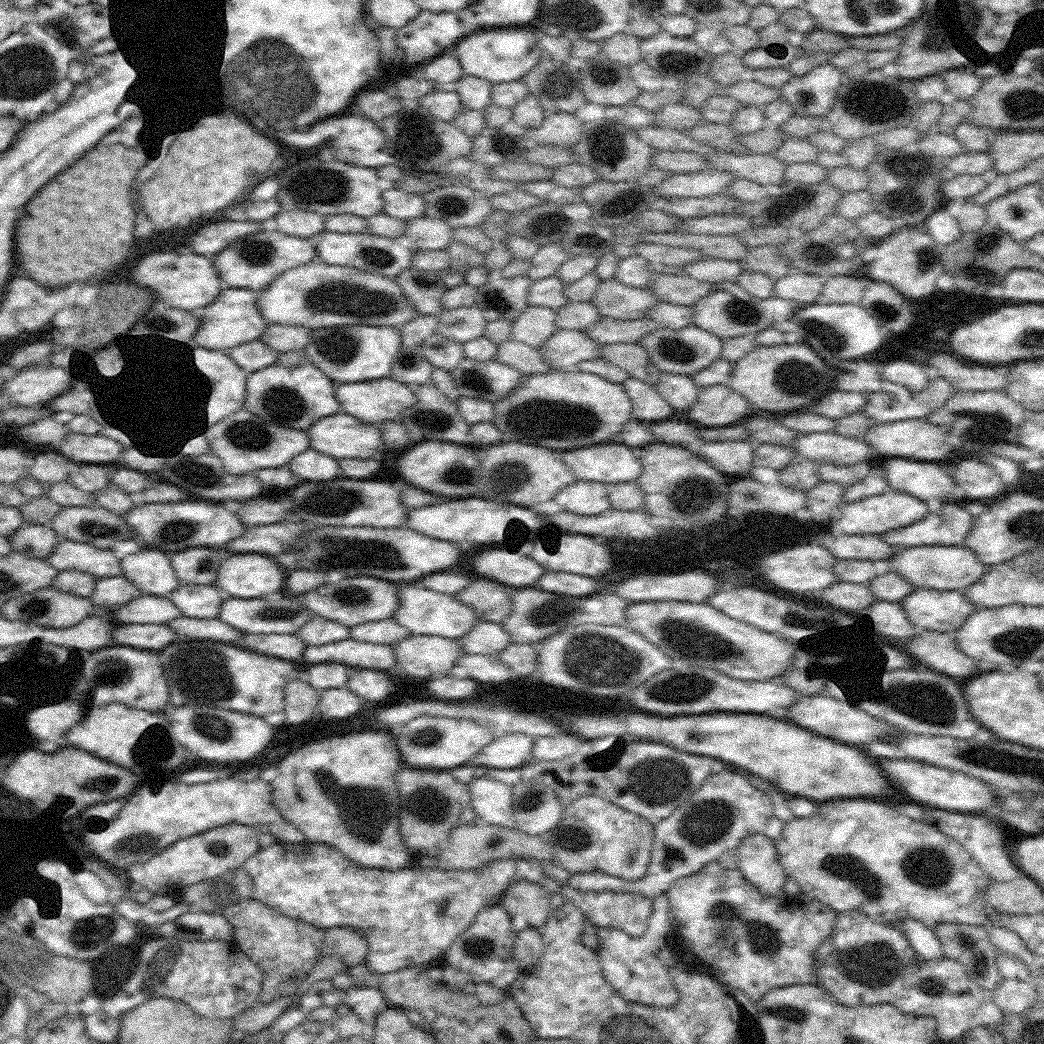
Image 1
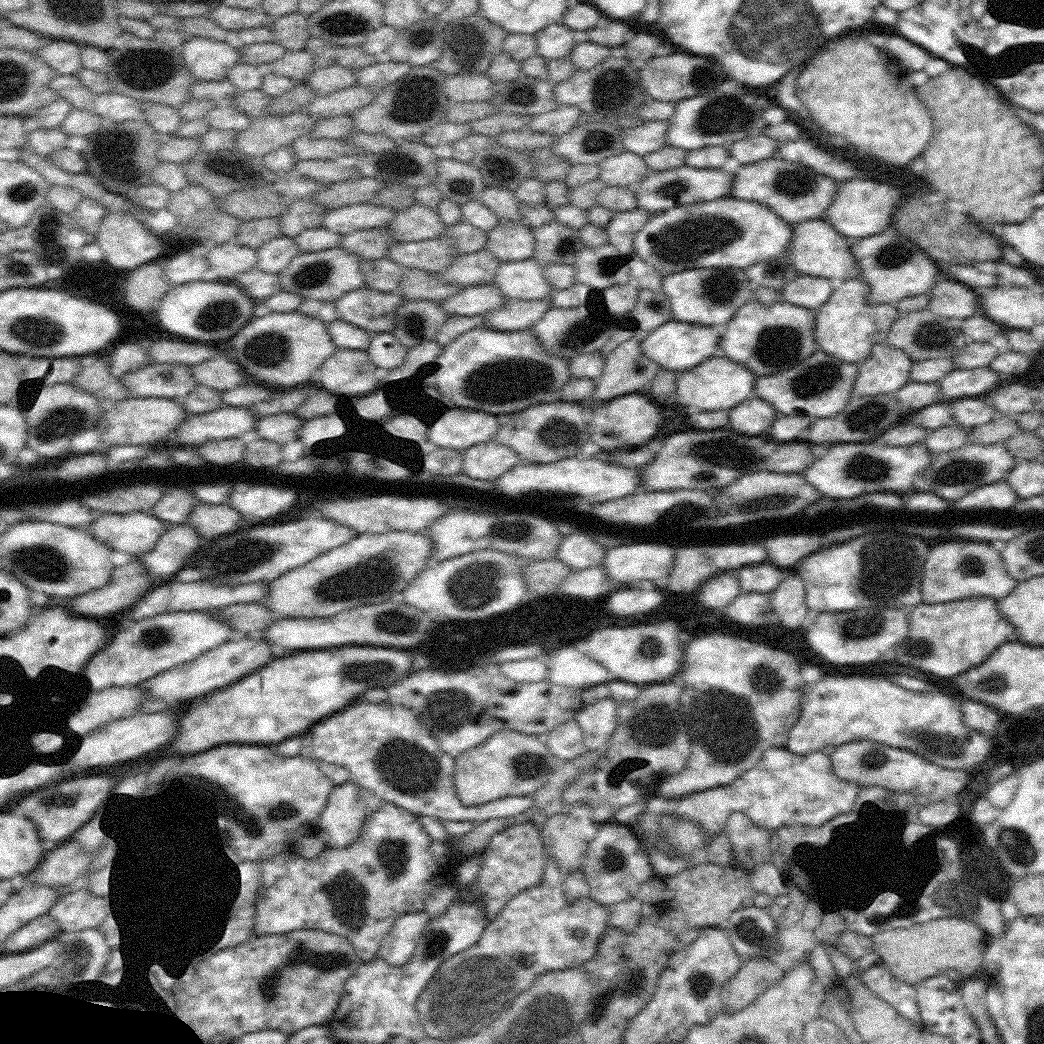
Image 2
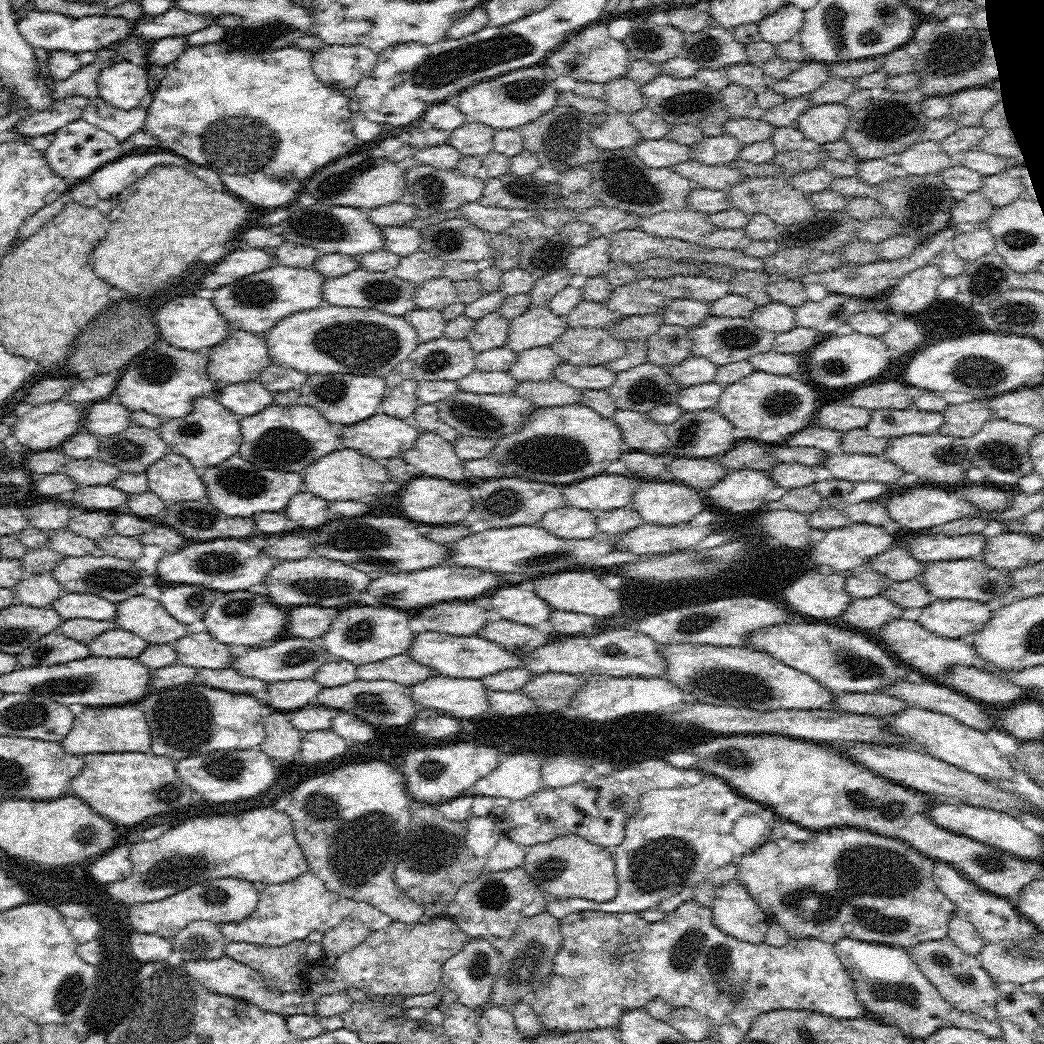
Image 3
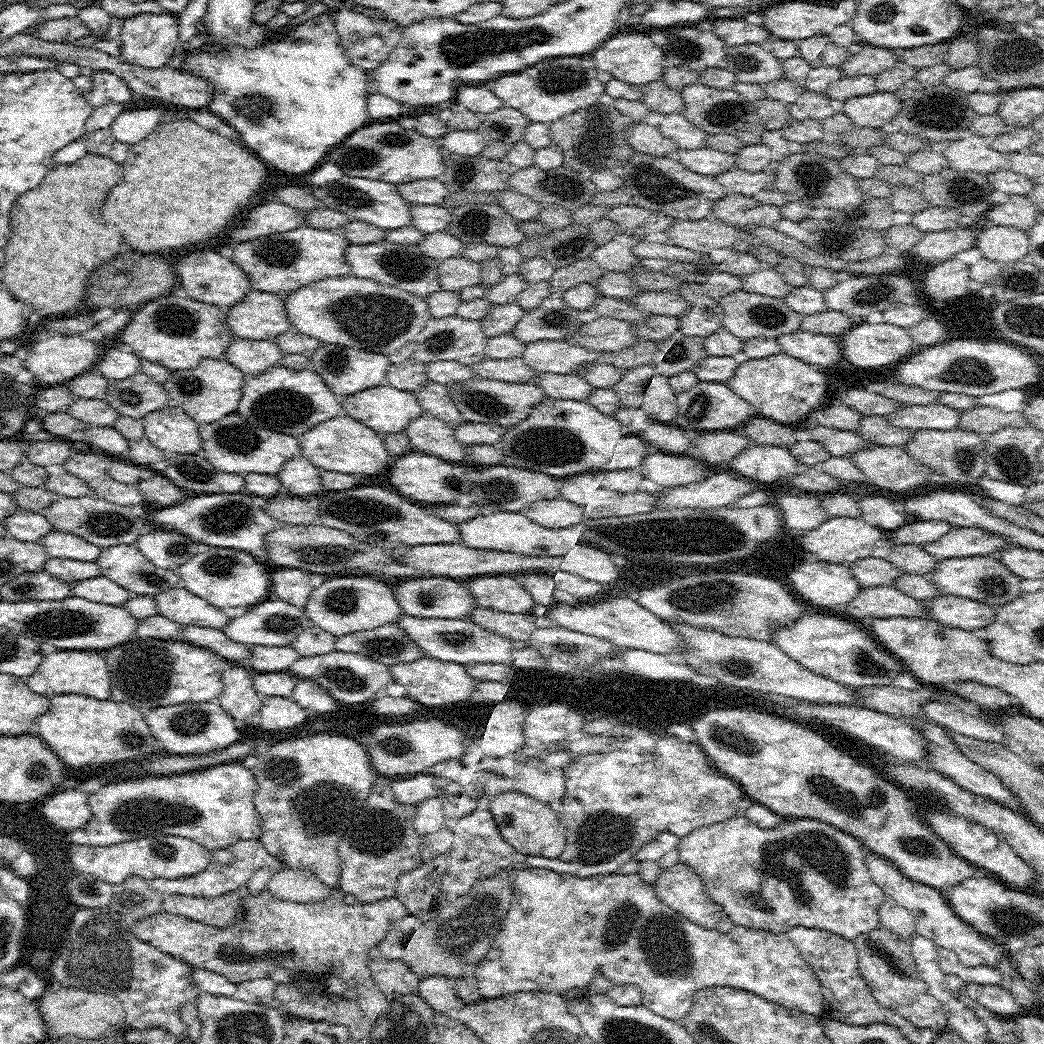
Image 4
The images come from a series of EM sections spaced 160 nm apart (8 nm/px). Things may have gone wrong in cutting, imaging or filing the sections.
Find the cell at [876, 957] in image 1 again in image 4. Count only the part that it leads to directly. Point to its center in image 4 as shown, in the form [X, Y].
[835, 960]

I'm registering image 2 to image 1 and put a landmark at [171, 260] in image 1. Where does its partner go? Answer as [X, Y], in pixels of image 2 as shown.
[902, 185]

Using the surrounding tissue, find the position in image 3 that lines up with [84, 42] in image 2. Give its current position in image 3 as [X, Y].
[927, 93]

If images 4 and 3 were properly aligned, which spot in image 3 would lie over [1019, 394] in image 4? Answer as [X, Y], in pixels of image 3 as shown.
[1018, 391]

